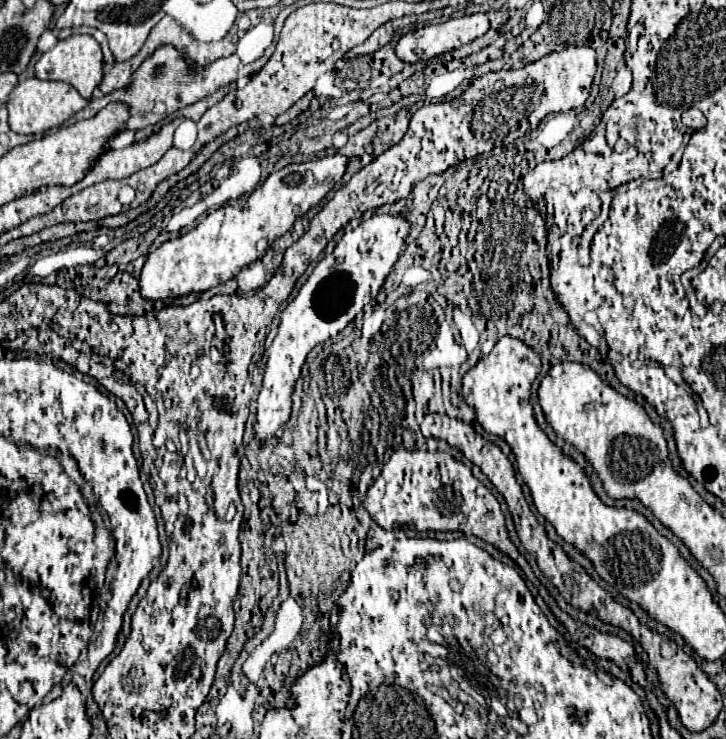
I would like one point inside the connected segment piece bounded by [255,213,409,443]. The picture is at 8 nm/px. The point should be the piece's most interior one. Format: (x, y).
(344, 282)

